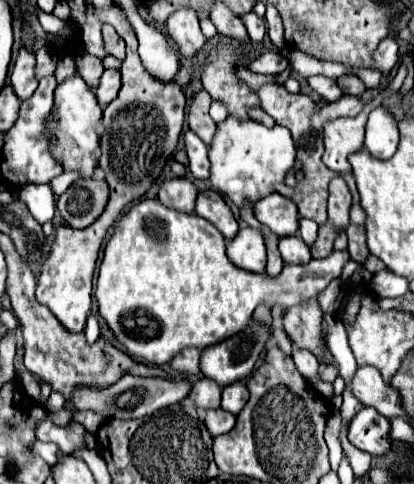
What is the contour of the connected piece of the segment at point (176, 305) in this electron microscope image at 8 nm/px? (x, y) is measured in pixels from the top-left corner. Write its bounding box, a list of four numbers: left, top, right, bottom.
[95,198,347,364]

